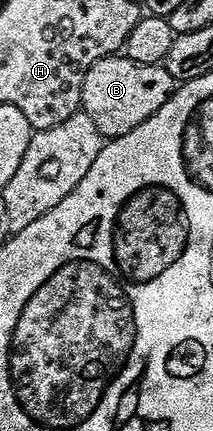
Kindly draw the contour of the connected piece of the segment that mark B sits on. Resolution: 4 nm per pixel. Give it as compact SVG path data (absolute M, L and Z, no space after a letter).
M123 56L103 58L98 60L98 64L94 64L94 68L90 68L90 72L86 72L86 84L82 88L82 100L84 101L82 110L90 116L90 120L94 120L94 128L98 128L98 132L105 140L121 138L134 132L134 128L146 124L150 116L158 113L172 99L177 89L178 83L170 76L167 65L134 64L134 60Z

